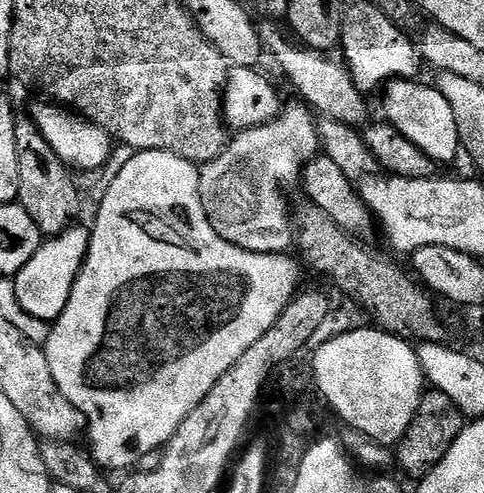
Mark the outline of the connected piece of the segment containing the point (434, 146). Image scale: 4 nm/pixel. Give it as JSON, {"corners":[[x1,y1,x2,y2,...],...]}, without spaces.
{"corners":[[419,79,391,80,385,85,383,93,383,109,387,112,386,120,409,143,421,147,429,159,436,163,451,161,458,153,461,153,459,140,459,128,457,127,457,115,453,115,453,107,449,107,449,99,441,95,441,91,434,84,422,85]]}

